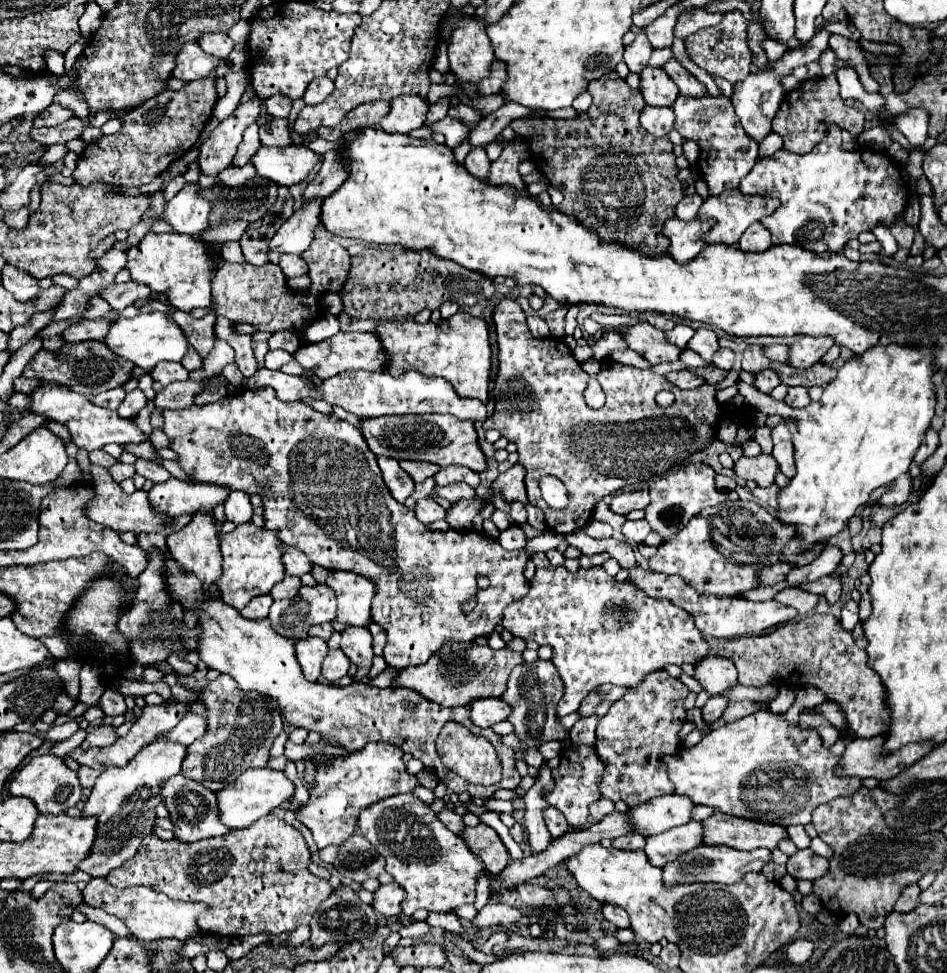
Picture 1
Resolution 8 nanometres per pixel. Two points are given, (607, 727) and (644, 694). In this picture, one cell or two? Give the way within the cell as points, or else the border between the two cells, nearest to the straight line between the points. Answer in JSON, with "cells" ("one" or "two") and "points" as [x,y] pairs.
{"cells":"one","points":[[628,713]]}

